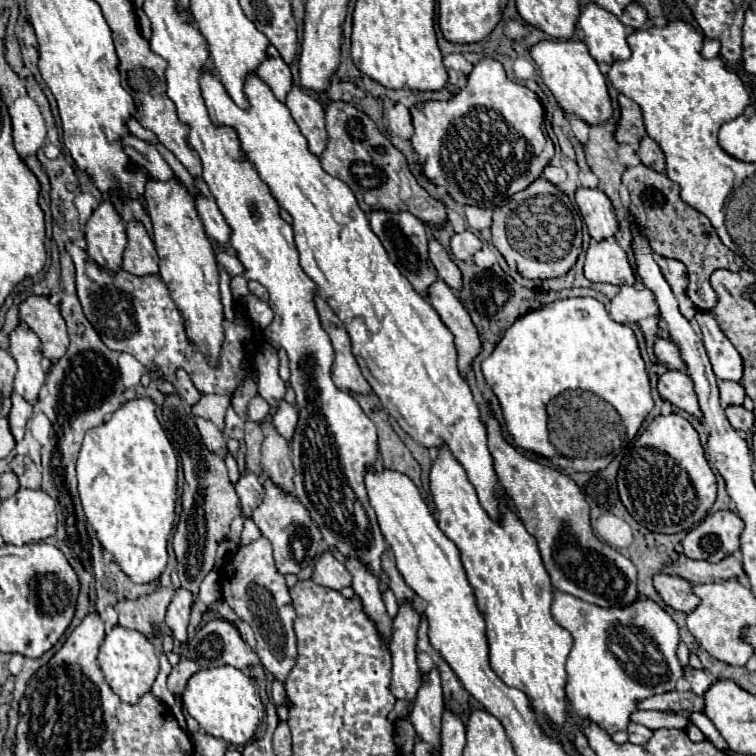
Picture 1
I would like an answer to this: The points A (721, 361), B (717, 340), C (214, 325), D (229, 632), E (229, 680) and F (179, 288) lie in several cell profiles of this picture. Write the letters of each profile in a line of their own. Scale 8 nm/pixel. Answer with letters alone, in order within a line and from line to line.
A B
C F
D
E

